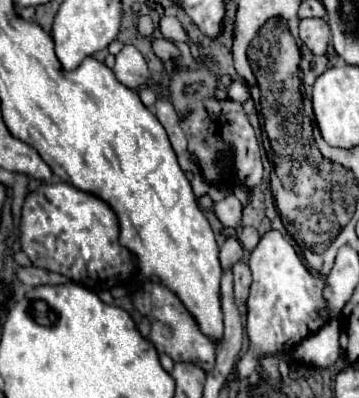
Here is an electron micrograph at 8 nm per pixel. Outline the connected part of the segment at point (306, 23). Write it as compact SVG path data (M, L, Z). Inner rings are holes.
M303 19L299 23L299 37L301 41L311 49L313 55L323 55L327 51L329 39L331 39L331 29L325 19Z

